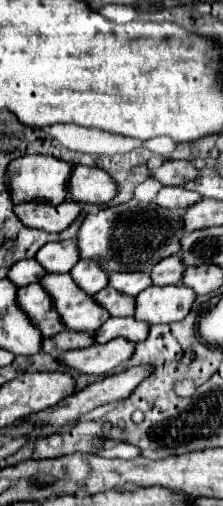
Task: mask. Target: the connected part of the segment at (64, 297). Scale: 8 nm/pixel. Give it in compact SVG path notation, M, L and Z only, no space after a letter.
M69 273L45 275L45 279L41 279L41 287L51 295L53 307L69 331L93 333L109 319L109 313L97 305L91 295L85 295Z

